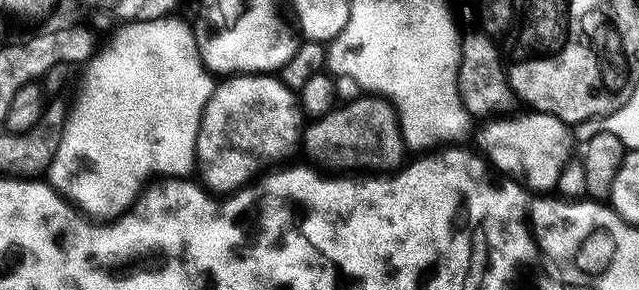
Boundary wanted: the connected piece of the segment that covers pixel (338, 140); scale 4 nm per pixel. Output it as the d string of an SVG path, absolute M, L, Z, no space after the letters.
M379 96L360 97L364 98L356 98L345 106L337 105L329 114L309 121L302 131L302 150L313 158L311 161L317 167L328 172L395 172L401 169L406 162L406 147L400 135L400 120L396 117L395 106Z

